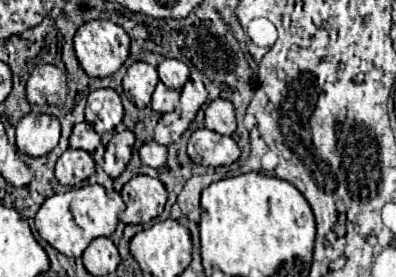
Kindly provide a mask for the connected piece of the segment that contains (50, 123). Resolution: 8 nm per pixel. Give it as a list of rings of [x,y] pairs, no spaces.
[[[26,114],[16,124],[16,146],[28,156],[44,156],[58,146],[60,122],[48,114]]]

